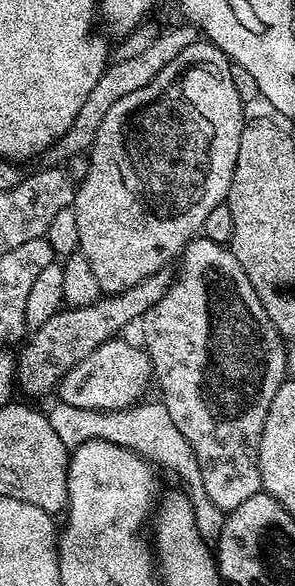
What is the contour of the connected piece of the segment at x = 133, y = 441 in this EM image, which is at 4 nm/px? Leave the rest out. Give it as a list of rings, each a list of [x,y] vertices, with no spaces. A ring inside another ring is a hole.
[[[141,401],[125,410],[115,411],[80,409],[75,405],[56,402],[55,407],[51,411],[48,410],[47,416],[53,433],[69,449],[79,447],[91,440],[103,440],[106,443],[135,451],[148,462],[158,466],[163,465],[179,476],[184,489],[182,492],[192,506],[195,503],[195,495],[199,495],[199,491],[205,491],[196,454],[193,453],[192,447],[182,436],[181,431],[177,429],[173,417],[169,414],[169,409],[164,407],[161,401],[147,402]]]

